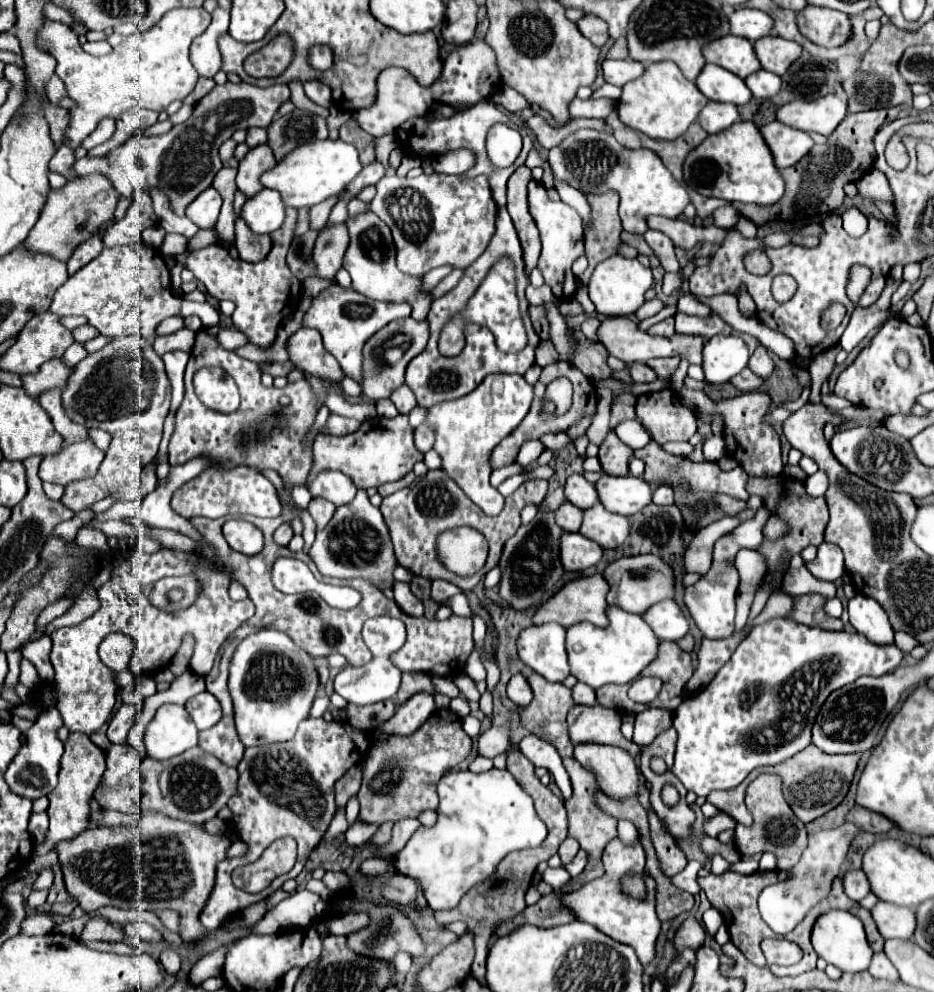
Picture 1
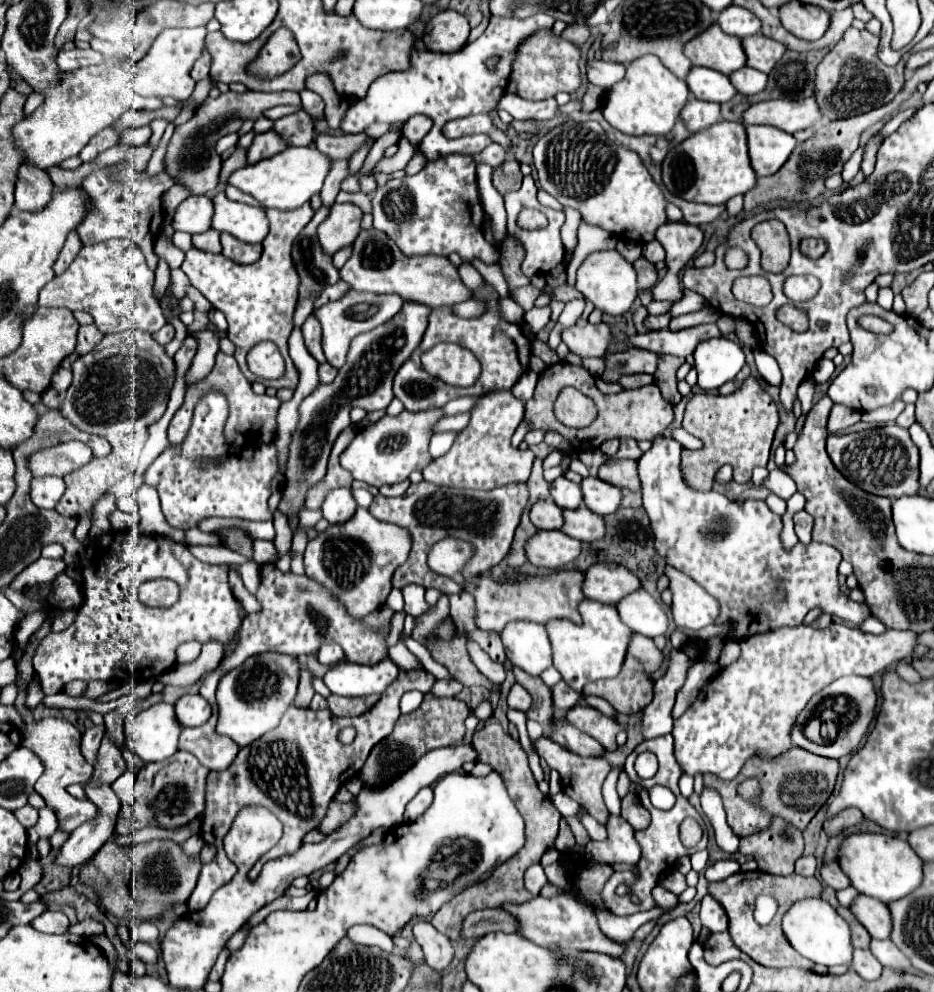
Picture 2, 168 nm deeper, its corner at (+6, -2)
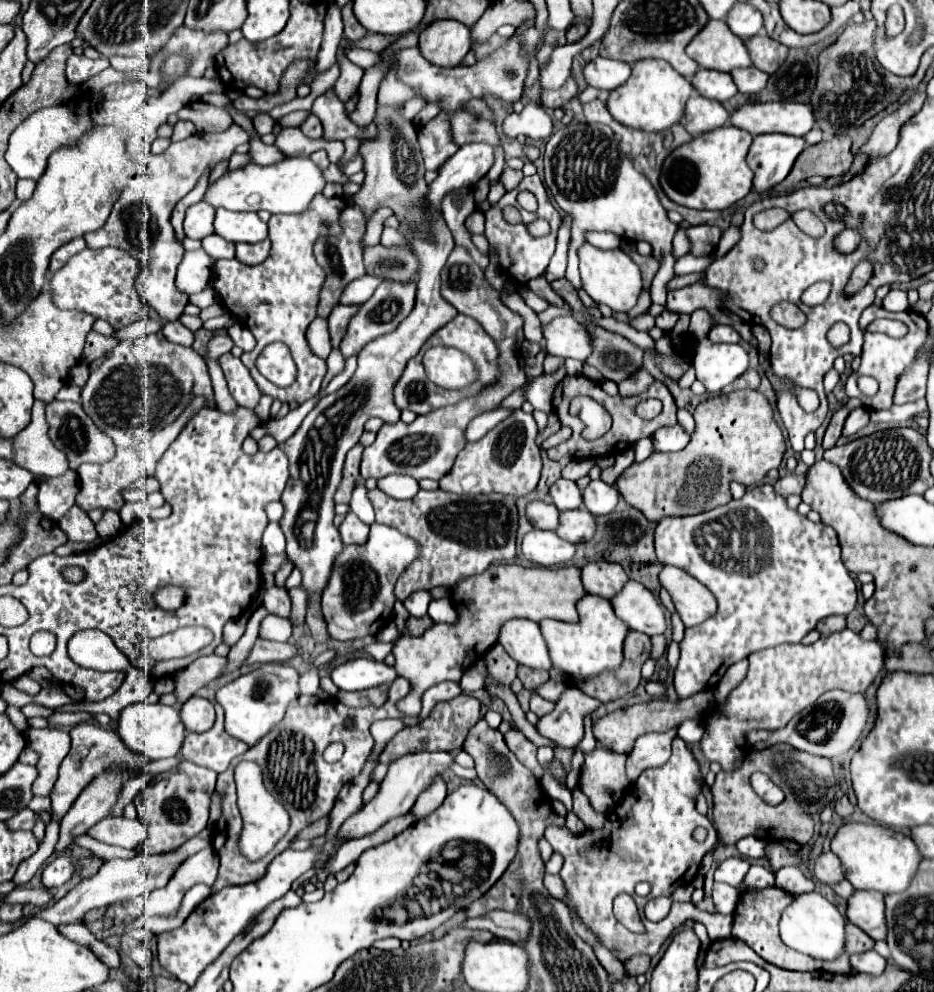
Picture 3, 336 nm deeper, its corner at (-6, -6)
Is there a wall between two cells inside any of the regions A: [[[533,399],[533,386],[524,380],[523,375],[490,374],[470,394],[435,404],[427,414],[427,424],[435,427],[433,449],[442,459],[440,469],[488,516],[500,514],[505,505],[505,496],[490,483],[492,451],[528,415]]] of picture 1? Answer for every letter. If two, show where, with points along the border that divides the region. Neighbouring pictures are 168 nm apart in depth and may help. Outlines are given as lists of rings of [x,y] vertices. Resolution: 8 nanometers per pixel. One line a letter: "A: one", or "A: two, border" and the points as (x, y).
A: one

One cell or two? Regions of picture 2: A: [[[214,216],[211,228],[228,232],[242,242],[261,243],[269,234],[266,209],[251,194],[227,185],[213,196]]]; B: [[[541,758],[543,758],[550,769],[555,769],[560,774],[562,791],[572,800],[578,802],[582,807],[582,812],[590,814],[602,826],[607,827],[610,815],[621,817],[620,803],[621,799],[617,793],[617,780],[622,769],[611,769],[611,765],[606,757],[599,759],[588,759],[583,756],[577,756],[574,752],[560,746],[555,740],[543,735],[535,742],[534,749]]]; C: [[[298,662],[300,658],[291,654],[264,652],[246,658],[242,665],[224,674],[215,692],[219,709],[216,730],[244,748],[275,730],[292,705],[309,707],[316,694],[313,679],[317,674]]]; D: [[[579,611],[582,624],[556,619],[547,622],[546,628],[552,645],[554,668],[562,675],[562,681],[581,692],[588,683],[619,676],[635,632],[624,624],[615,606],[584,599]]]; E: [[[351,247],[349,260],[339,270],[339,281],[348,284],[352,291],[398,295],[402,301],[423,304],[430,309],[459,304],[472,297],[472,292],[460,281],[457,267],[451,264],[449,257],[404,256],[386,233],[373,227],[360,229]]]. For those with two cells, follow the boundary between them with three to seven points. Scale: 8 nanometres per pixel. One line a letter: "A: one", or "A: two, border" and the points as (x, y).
A: two, border (223, 190), (229, 199), (259, 205)
B: two, border (611, 769), (602, 782), (601, 787), (602, 799), (607, 811), (611, 814)
C: two, border (302, 666), (299, 671), (294, 704)
D: one
E: one

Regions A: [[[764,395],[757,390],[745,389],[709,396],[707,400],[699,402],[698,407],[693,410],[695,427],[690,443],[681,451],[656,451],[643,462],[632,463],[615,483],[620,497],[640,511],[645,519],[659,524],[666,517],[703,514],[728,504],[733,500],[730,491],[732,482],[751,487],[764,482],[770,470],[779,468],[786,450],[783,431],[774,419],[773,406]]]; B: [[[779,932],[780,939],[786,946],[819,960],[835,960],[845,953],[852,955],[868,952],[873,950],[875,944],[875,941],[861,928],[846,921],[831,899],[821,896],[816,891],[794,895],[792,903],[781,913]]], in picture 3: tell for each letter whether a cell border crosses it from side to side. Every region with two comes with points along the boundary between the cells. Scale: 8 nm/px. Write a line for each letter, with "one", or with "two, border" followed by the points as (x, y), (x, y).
A: one
B: two, border (846, 921), (844, 923), (843, 943), (845, 952)

